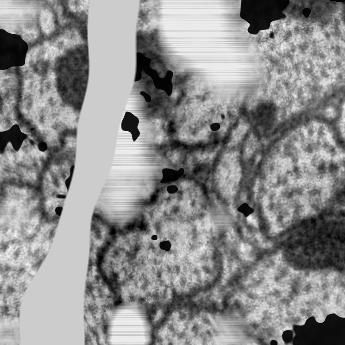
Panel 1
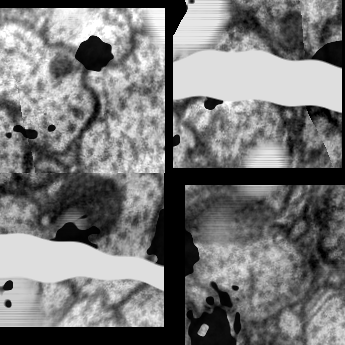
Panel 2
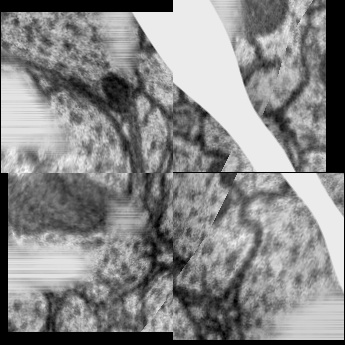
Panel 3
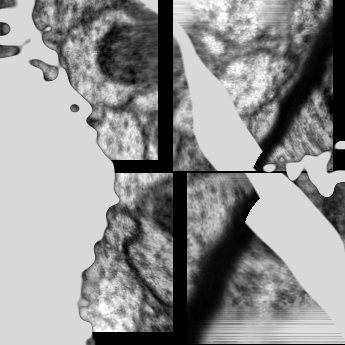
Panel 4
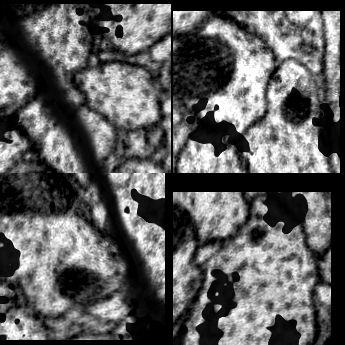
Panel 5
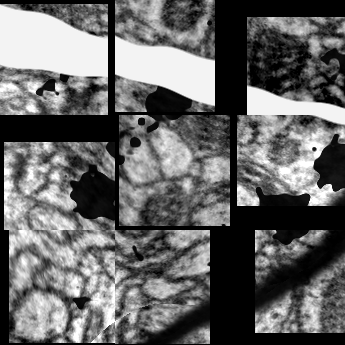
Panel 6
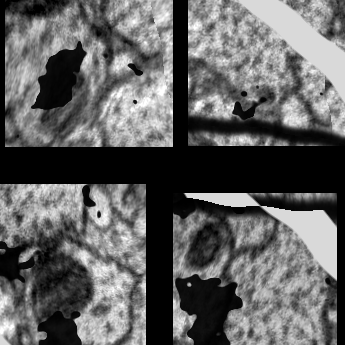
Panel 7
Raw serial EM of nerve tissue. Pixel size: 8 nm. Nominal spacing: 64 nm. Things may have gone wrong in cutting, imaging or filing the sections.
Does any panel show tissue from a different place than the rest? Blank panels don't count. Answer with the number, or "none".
6

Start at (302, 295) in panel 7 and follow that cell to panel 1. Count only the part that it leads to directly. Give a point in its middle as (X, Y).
(13, 302)

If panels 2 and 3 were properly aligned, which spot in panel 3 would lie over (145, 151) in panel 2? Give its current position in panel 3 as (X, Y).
(309, 272)

